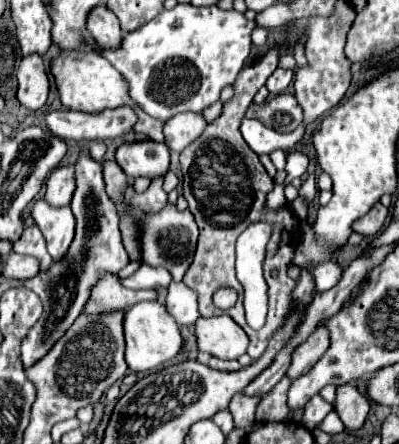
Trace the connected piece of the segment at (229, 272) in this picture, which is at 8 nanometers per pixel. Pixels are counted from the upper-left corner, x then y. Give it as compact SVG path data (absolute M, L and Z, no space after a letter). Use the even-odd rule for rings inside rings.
M285 41L275 43L267 51L267 55L259 57L255 63L247 65L239 73L239 77L233 85L235 97L229 103L225 103L221 117L217 121L209 123L207 129L203 131L203 137L199 137L199 141L193 141L181 153L183 191L185 191L183 195L189 203L189 211L193 213L193 217L199 225L199 231L201 231L199 233L199 245L195 251L195 259L193 259L191 267L187 269L183 283L199 293L199 313L203 317L215 317L215 315L227 313L233 321L237 321L243 327L243 331L251 339L247 353L253 359L259 359L265 353L267 341L271 339L273 333L277 333L285 325L287 313L293 313L295 309L299 309L299 303L295 303L295 299L291 297L291 289L295 289L295 281L287 275L287 267L291 265L291 257L295 253L293 247L299 241L299 221L289 207L279 207L275 211L267 209L265 201L267 201L267 193L273 191L273 179L269 177L269 173L261 165L259 157L247 147L247 143L243 141L241 133L239 133L241 119L245 117L245 111L251 105L253 95L265 85L269 75L279 65L281 45L285 45ZM259 219L273 225L273 237L267 245L267 259L265 259L265 281L267 281L268 287L266 323L263 329L253 331L247 325L245 313L243 313L243 287L235 277L235 241L237 241L239 233L249 227L249 223L259 221ZM271 271L277 271L279 277L273 279ZM217 287L231 287L239 295L237 303L233 307L229 307L227 311L217 309L213 303L213 293L217 291Z

